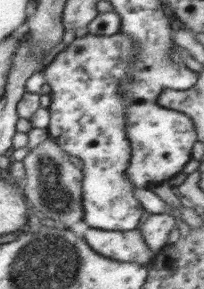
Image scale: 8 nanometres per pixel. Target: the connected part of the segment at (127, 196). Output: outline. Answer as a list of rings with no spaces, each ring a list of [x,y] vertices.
[[[120,32],[110,36],[87,34],[75,37],[74,42],[64,50],[57,50],[52,56],[54,61],[42,71],[42,80],[50,86],[51,103],[48,134],[56,139],[59,147],[68,155],[78,157],[83,162],[82,168],[82,204],[83,221],[90,228],[126,232],[139,226],[144,214],[143,206],[134,197],[136,188],[130,183],[128,166],[132,146],[127,133],[125,96],[121,92],[121,80],[129,72],[129,66],[135,59],[135,42],[128,34]]]

